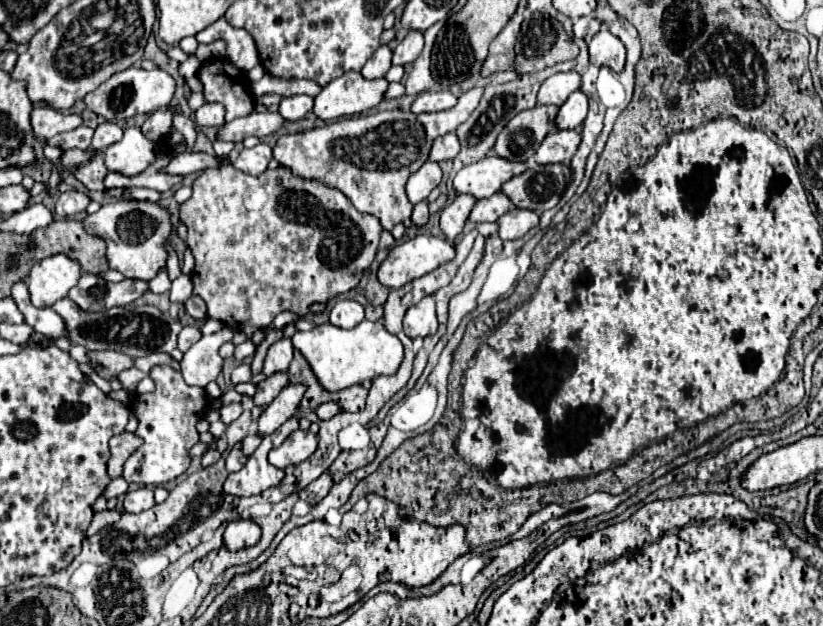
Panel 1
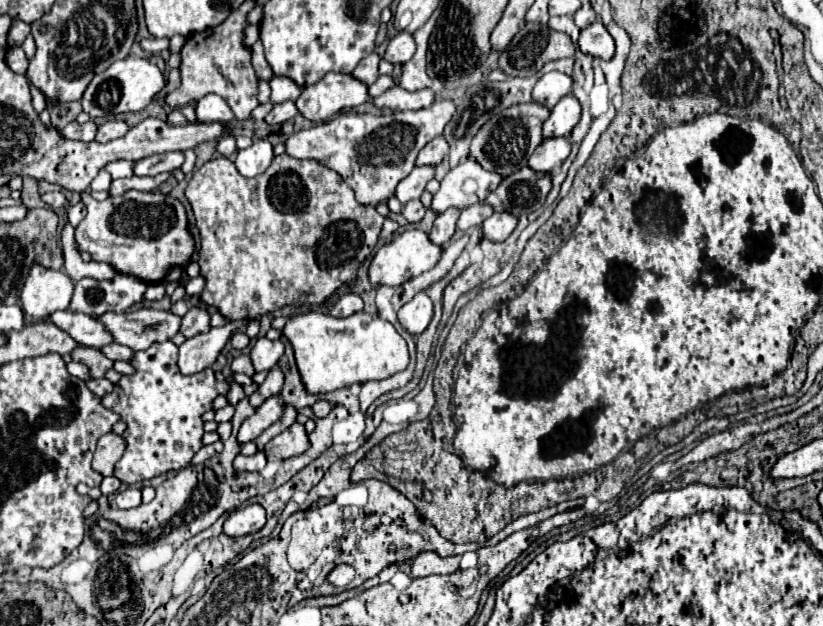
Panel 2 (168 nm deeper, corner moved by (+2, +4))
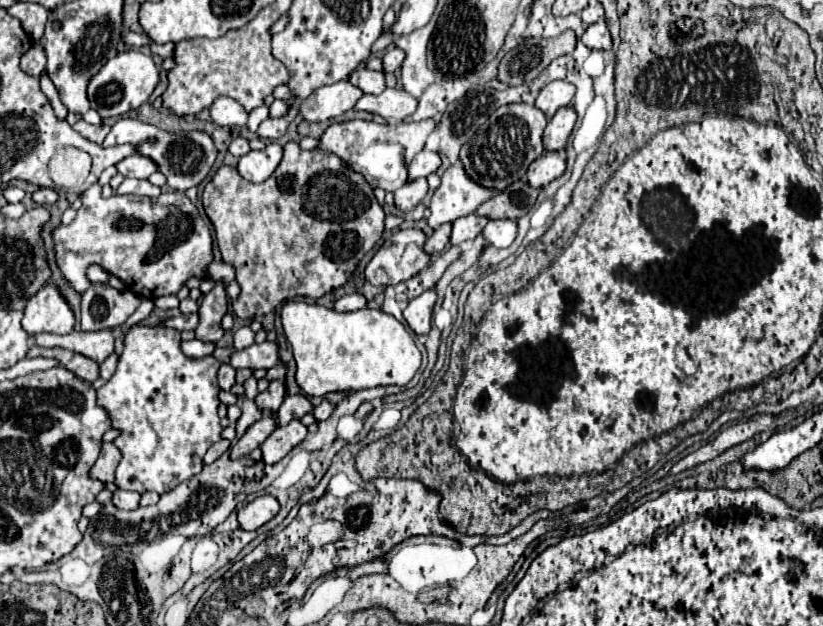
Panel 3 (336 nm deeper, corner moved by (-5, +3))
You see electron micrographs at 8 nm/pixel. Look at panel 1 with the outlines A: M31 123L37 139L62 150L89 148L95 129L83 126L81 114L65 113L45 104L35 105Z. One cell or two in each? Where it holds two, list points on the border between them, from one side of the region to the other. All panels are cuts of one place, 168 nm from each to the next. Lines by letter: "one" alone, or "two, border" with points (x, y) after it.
A: two, border (82, 125), (74, 129), (55, 133), (48, 141)

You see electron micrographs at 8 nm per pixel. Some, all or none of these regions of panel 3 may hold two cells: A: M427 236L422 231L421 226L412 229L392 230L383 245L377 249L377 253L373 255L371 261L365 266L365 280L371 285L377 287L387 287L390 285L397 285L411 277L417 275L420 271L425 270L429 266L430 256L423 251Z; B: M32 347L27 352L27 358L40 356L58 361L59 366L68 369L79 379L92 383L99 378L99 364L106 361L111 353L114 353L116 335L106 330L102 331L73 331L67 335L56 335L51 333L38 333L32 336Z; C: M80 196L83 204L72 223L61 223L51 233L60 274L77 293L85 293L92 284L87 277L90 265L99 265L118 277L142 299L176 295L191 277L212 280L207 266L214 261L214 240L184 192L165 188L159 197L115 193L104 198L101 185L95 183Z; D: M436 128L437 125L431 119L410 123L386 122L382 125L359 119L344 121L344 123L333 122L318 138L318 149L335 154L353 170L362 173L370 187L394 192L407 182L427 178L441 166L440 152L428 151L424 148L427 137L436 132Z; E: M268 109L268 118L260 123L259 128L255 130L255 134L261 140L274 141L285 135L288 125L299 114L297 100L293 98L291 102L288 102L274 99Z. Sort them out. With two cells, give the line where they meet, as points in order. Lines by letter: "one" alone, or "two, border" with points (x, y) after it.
A: one
B: two, border (33, 343), (40, 346), (57, 346), (74, 350), (88, 356), (98, 364)
C: one
D: two, border (424, 148), (410, 161), (407, 167), (408, 181)
E: two, border (296, 104), (292, 103), (288, 107), (287, 112), (282, 116), (268, 118)

